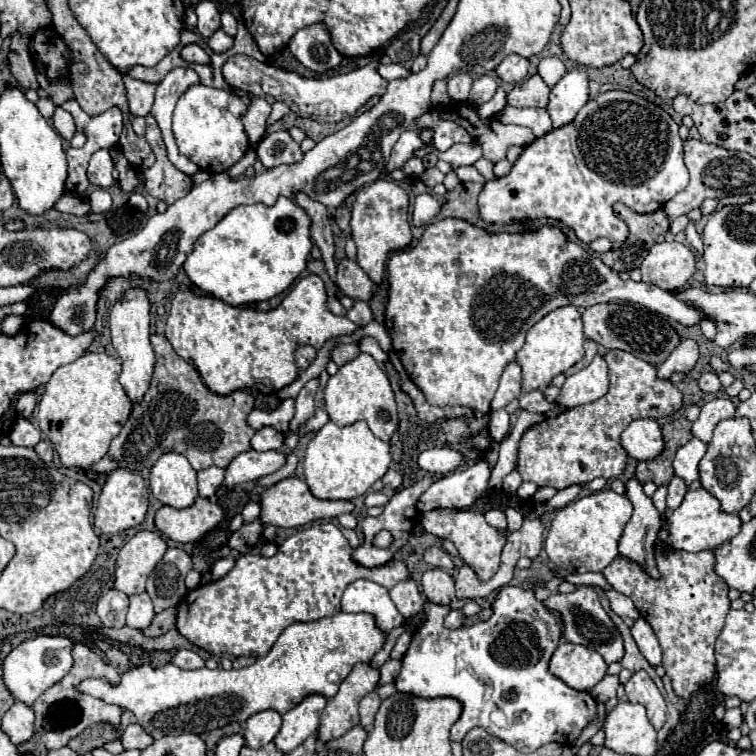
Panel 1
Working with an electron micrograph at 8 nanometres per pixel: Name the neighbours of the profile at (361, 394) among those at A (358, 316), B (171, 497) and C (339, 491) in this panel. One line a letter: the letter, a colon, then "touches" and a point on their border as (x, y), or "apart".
A: apart
B: apart
C: touches (356, 422)

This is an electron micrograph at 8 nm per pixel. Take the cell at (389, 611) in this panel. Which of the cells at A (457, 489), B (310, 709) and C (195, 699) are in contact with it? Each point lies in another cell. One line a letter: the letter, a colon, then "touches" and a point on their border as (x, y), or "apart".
A: apart
B: apart
C: touches (371, 616)

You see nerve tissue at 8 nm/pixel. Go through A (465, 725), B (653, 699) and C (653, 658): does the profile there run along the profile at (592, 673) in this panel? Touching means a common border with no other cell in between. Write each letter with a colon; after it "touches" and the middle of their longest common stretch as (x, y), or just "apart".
A: touches (557, 676)
B: apart
C: apart

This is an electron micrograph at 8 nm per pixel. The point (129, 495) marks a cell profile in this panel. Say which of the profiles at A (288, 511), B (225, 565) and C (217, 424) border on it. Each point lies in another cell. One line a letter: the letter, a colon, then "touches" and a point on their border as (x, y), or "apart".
A: apart
B: apart
C: touches (125, 468)

